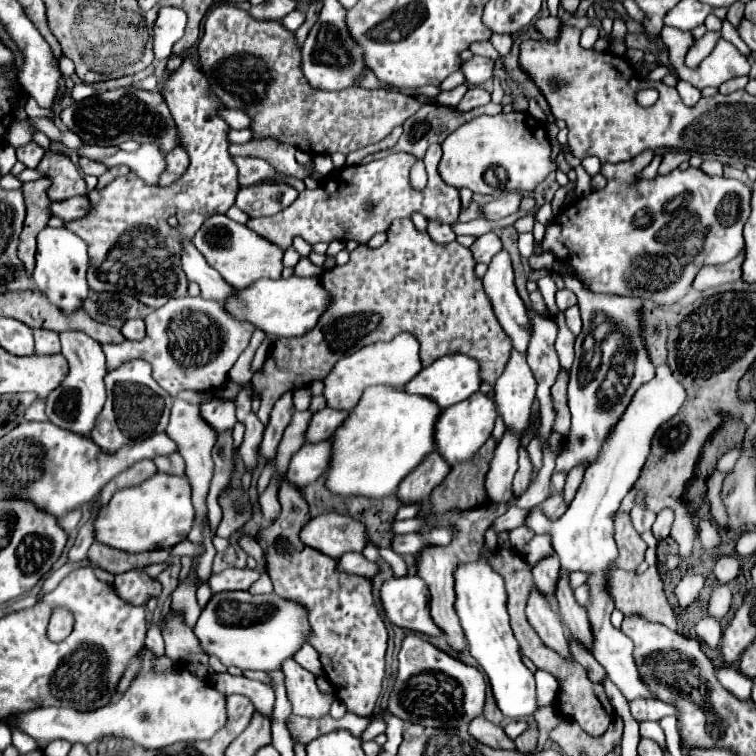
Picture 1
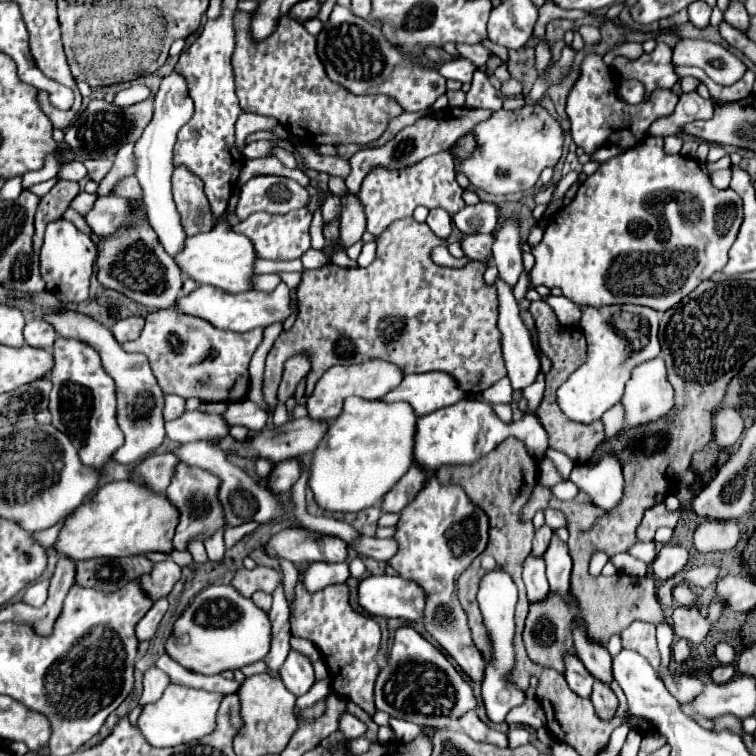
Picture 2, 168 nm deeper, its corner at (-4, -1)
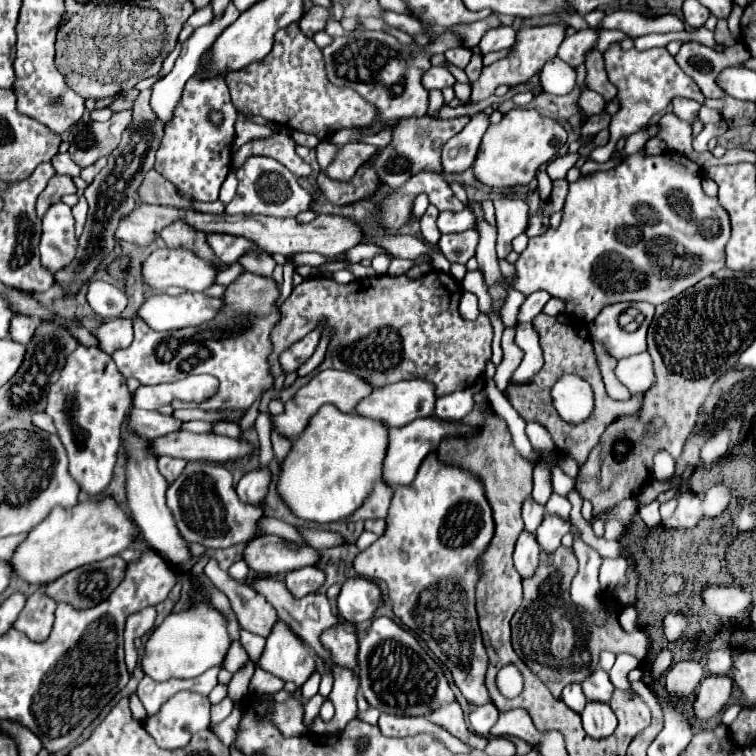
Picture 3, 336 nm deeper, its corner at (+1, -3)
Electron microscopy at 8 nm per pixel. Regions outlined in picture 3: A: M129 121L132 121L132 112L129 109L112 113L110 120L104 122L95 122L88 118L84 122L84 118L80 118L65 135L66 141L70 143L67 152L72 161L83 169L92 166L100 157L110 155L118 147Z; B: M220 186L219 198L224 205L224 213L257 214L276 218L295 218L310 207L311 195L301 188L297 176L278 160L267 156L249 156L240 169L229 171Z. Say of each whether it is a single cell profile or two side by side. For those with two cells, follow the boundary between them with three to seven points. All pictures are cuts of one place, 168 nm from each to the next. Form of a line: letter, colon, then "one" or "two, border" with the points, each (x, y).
A: one
B: two, border (235, 170), (234, 175), (237, 180), (237, 187), (233, 198), (225, 205)

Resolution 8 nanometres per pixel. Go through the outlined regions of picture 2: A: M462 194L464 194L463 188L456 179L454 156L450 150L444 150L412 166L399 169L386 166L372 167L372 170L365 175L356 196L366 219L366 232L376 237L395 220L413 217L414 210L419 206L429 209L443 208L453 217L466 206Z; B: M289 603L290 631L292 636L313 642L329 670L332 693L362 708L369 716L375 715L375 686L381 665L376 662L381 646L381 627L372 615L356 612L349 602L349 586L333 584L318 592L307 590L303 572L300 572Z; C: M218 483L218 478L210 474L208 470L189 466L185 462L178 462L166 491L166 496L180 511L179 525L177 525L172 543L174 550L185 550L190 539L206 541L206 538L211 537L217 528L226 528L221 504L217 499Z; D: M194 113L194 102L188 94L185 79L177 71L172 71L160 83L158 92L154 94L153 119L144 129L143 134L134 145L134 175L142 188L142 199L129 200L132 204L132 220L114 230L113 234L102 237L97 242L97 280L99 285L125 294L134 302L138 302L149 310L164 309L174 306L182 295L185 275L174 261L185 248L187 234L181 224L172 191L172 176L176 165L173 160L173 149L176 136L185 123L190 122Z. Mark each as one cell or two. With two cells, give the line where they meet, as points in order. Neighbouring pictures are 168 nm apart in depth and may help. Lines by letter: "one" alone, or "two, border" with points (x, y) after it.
A: one
B: one
C: one
D: two, border (142, 199), (145, 216), (149, 225), (156, 234), (160, 244), (173, 258)

